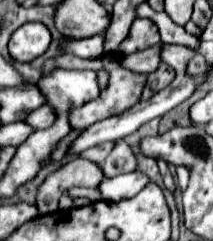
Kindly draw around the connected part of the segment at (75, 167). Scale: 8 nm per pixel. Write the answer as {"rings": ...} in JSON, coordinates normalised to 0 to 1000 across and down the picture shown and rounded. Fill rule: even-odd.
{"rings":[[[338,660],[272,710],[235,718],[169,801],[169,859],[188,892],[272,884],[272,834],[329,776],[460,776],[488,743],[460,685],[394,660]]]}

